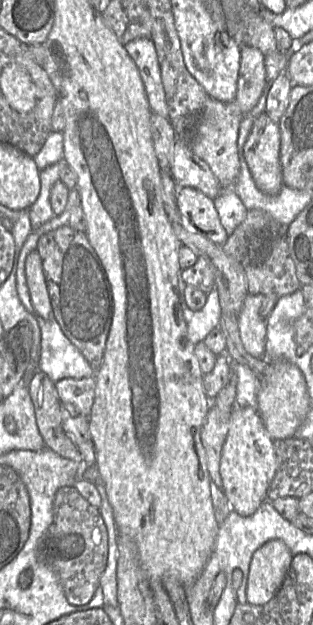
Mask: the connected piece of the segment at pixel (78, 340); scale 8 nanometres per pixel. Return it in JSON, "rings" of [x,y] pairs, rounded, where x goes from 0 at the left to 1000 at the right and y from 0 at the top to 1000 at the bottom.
{"rings":[[[224,360],[134,376],[118,400],[134,414],[169,509],[307,597],[326,582],[358,517],[358,478],[335,432],[275,373]]]}

